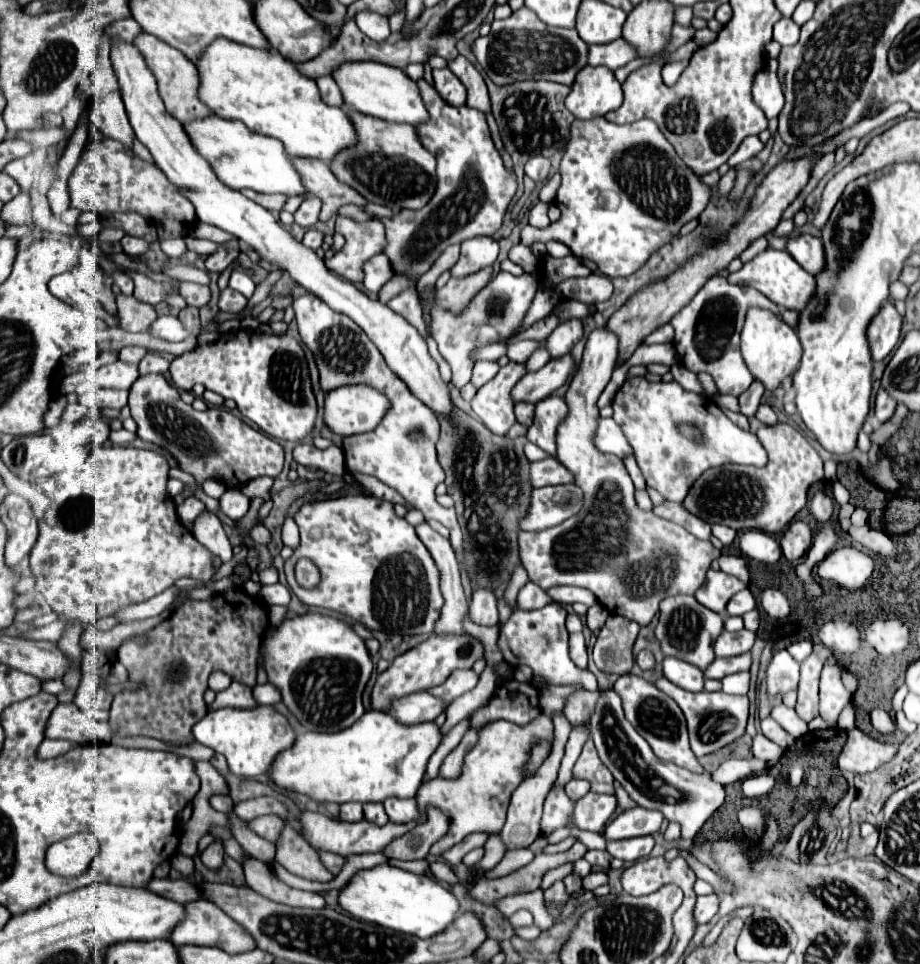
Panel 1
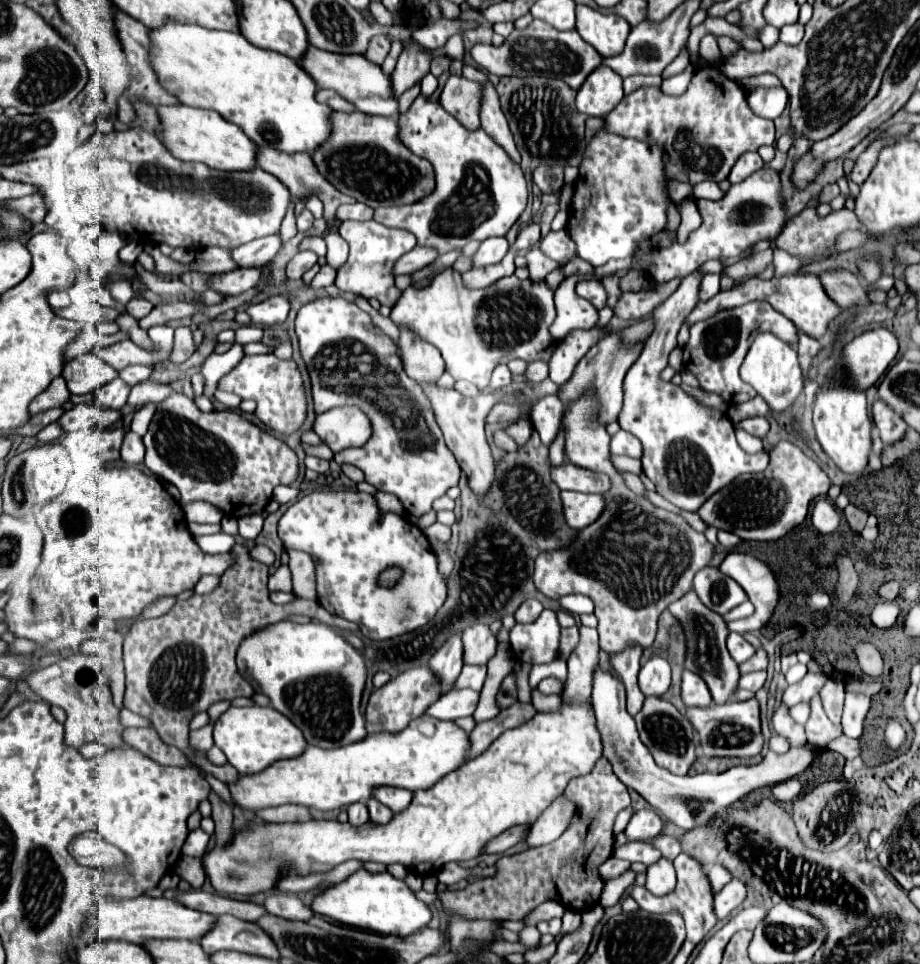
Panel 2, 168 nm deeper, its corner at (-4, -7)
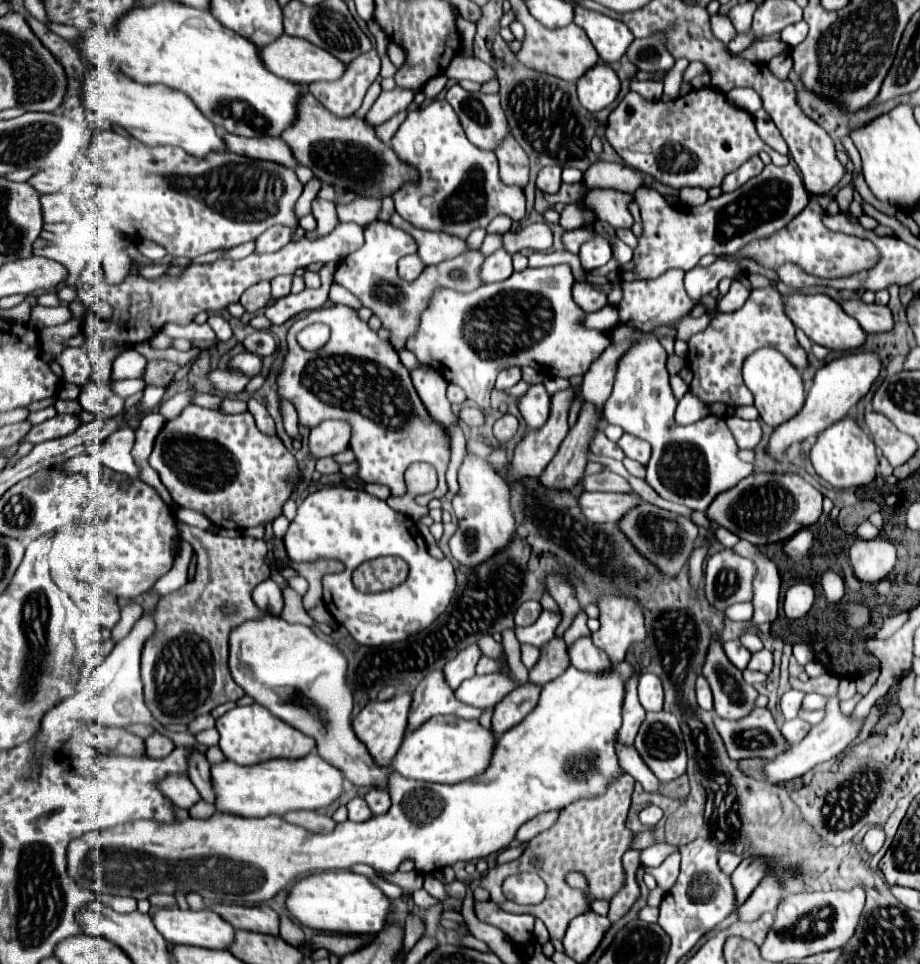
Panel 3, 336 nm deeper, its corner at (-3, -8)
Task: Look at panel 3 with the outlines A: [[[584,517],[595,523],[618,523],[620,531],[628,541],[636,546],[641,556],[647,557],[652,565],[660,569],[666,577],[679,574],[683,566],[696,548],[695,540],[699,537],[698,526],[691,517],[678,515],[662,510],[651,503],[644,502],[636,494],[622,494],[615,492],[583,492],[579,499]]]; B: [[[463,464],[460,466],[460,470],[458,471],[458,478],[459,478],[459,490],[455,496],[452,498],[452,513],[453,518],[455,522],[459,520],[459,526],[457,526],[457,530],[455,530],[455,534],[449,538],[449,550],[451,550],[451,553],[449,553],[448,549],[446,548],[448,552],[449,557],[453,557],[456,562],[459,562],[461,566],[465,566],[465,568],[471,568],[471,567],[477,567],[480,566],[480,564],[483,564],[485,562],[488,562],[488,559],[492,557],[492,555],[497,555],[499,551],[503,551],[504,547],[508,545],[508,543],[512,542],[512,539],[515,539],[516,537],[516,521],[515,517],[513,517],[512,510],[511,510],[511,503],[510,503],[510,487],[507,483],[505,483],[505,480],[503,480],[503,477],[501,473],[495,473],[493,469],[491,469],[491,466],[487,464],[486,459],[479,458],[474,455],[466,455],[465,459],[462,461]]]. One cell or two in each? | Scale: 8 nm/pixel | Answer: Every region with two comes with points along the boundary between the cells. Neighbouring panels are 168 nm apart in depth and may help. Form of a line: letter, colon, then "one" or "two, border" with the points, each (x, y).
A: two, border (642, 501), (633, 506), (618, 523)
B: one

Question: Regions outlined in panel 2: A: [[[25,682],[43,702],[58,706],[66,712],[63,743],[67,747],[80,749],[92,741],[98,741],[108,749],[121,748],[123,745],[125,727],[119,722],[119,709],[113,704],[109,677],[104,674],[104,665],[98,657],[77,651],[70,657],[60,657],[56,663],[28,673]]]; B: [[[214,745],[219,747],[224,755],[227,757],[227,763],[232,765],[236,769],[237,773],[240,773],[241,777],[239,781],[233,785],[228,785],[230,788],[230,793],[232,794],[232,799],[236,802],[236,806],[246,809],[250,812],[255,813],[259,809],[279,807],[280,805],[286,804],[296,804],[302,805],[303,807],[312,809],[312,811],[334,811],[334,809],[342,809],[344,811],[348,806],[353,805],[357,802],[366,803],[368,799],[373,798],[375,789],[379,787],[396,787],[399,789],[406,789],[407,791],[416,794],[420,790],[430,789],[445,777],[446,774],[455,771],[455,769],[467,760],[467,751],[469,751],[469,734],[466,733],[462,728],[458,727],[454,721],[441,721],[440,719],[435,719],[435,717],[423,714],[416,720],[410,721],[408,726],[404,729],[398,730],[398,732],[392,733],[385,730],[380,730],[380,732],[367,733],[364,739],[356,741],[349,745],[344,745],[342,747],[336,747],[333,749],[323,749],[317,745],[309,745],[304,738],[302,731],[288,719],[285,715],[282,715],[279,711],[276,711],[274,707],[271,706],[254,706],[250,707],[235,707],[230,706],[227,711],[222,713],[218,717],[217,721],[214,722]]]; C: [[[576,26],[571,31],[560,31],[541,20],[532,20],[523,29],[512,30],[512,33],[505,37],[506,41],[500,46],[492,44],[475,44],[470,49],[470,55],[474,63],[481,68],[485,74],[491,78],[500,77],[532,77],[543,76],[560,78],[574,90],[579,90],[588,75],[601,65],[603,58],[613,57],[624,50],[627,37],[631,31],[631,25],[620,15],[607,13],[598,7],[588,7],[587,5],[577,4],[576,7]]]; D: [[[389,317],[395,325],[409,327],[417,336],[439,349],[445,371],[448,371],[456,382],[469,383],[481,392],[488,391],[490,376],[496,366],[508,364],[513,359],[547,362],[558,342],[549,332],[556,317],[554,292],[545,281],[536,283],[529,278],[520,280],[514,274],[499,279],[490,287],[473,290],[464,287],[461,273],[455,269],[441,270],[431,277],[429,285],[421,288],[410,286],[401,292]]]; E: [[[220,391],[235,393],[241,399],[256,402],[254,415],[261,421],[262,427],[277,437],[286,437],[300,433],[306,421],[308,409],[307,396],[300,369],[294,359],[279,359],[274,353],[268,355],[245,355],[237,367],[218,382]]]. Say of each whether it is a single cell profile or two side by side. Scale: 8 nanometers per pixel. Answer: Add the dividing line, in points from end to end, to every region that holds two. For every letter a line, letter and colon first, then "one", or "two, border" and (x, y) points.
A: one
B: two, border (308, 743), (295, 756), (278, 759), (259, 772), (241, 776)
C: two, border (575, 28), (588, 42), (603, 57)
D: one
E: one

